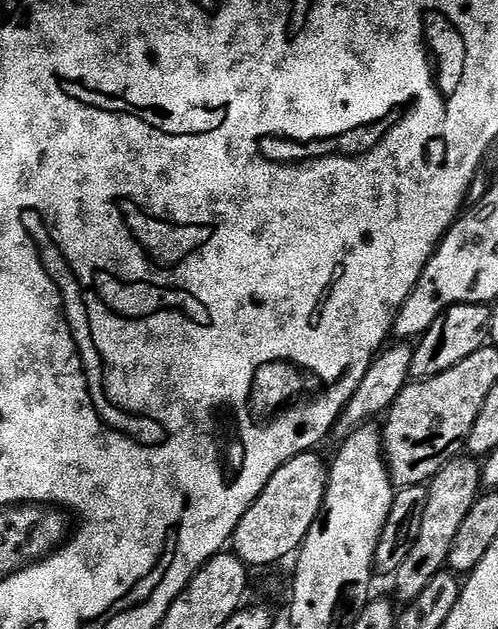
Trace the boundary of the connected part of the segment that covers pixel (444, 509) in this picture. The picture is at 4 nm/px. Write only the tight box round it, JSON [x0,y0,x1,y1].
[396,457,482,605]

